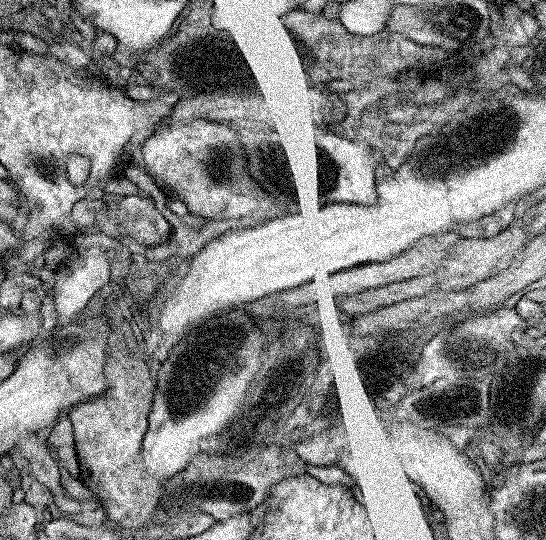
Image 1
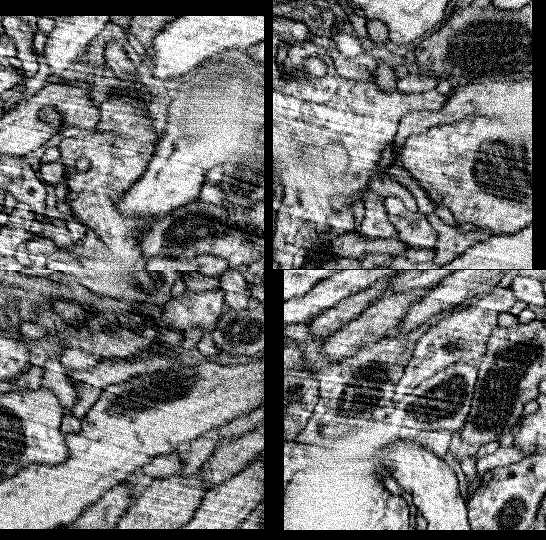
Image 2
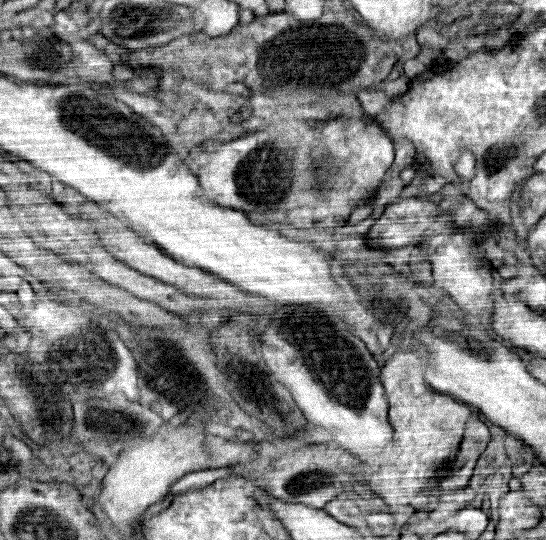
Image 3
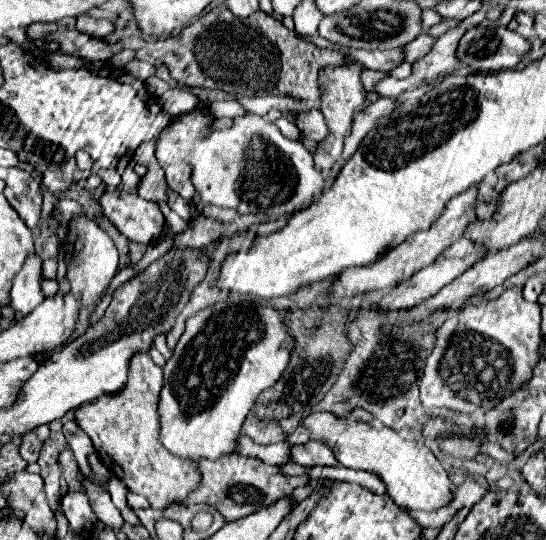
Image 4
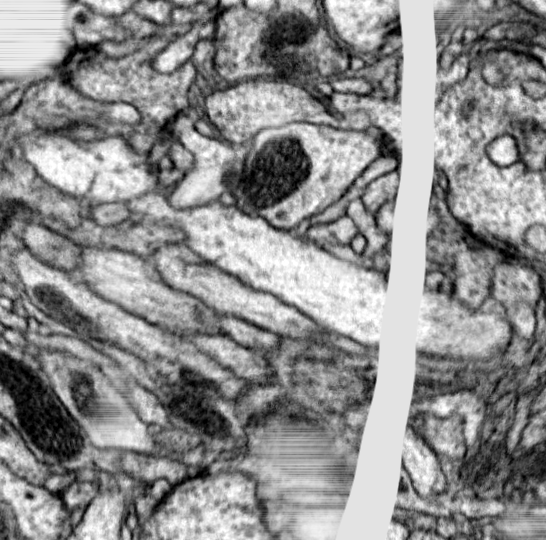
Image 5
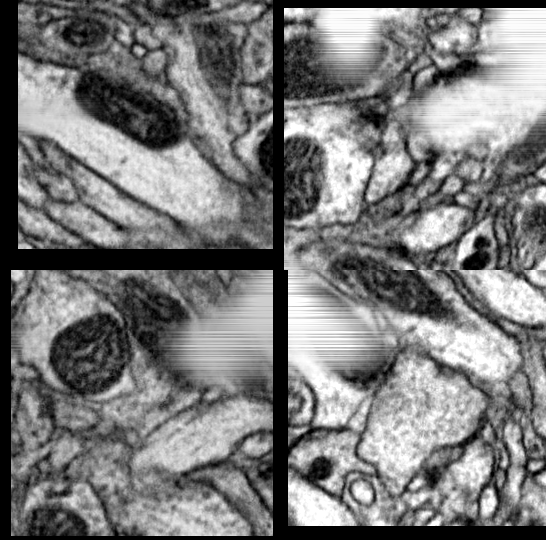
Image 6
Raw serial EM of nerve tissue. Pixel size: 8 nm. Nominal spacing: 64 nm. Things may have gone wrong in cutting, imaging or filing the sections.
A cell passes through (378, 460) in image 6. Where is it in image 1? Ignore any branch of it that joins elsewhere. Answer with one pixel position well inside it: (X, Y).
(107, 434)

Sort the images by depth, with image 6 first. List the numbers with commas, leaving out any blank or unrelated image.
6, 4, 3, 1, 2, 5

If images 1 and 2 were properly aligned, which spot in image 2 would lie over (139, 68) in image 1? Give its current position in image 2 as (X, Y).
(410, 57)

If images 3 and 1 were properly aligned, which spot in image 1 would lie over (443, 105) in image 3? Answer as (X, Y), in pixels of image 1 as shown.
(93, 111)

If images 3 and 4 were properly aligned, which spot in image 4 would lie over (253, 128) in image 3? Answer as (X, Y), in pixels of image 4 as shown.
(282, 129)

